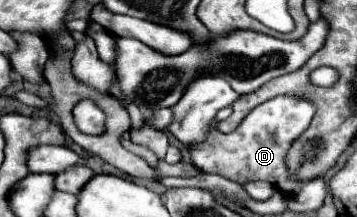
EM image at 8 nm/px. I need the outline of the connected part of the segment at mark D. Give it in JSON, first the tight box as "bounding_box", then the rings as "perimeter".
{"bounding_box":[188,96,314,196],"perimeter":[[[278,96],[278,98],[272,98],[272,100],[256,106],[242,120],[242,124],[230,134],[218,132],[216,122],[212,122],[212,132],[210,132],[208,140],[202,144],[194,144],[188,150],[192,154],[194,164],[202,172],[220,174],[238,184],[264,180],[264,182],[270,182],[272,186],[276,186],[280,192],[286,192],[288,196],[292,196],[300,190],[300,184],[294,182],[288,174],[286,154],[292,146],[290,142],[294,142],[294,138],[298,138],[306,130],[312,116],[314,116],[314,106],[310,106],[310,102],[306,102],[304,98]]]}

